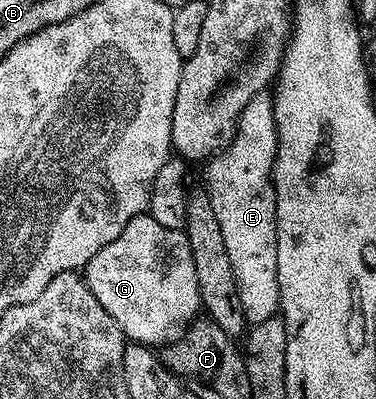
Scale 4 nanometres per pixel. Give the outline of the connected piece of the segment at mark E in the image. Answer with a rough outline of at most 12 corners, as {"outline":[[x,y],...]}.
{"outline":[[273,98],[243,107],[204,184],[246,322],[278,316]]}

